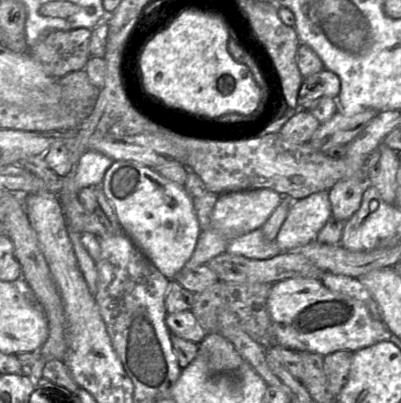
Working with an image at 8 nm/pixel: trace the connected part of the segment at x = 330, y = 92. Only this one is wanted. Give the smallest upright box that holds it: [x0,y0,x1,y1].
[297,70,341,110]

